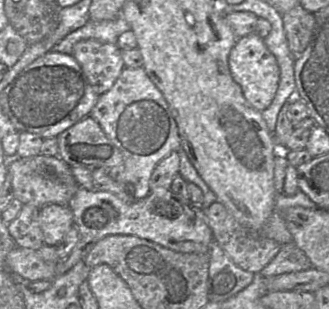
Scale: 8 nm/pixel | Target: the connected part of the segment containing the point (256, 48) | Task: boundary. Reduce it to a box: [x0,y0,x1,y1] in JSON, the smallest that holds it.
[228,33,280,112]

